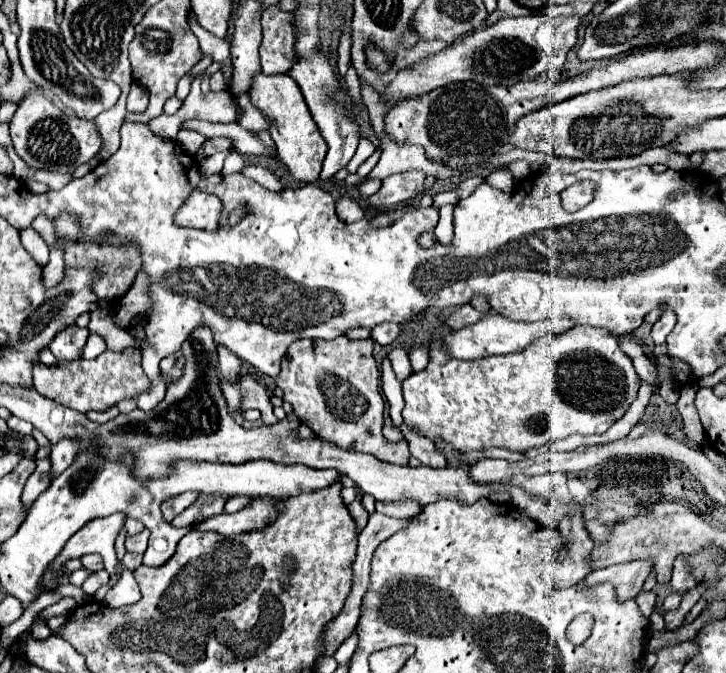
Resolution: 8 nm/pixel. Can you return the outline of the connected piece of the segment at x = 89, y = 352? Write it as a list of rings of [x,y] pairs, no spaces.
[[[90,334],[83,349],[83,356],[85,356],[85,358],[96,358],[106,349],[107,346],[102,336]]]

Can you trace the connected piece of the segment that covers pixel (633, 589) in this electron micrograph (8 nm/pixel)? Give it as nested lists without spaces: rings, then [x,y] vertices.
[[[633,560],[629,564],[617,564],[603,570],[595,570],[581,582],[591,584],[591,586],[599,582],[611,582],[617,586],[615,590],[617,590],[619,600],[627,600],[627,598],[635,598],[641,592],[643,582],[649,576],[649,572],[651,572],[649,560],[637,560],[637,562]]]

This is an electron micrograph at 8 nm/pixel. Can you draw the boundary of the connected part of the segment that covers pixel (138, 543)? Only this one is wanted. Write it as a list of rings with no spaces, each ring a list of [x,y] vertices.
[[[143,530],[141,534],[137,534],[137,536],[129,536],[127,540],[125,540],[125,548],[127,548],[127,552],[145,552],[145,548],[147,548],[147,538],[149,538],[149,530]]]

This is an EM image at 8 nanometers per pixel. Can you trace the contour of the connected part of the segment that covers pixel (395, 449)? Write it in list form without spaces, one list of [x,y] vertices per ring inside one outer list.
[[[337,336],[333,340],[297,340],[289,344],[281,358],[281,372],[275,384],[283,390],[283,400],[293,406],[293,412],[315,436],[345,450],[373,454],[383,462],[409,464],[407,440],[395,444],[385,440],[381,432],[383,398],[379,394],[379,368],[373,358],[371,340],[349,340],[347,336]]]

